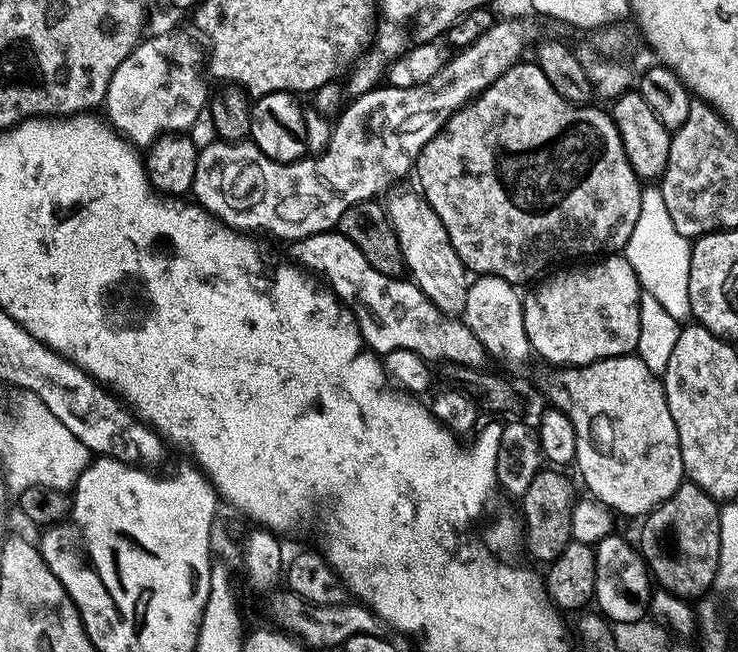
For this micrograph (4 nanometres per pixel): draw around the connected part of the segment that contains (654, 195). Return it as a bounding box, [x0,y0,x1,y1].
[622,187,692,322]

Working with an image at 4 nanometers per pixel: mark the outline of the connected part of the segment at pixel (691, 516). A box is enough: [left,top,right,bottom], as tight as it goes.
[638,482,721,598]

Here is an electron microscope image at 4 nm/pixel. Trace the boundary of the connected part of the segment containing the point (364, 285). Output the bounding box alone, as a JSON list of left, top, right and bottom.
[291,230,486,367]

